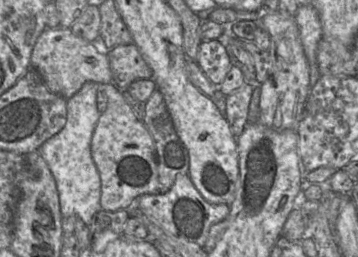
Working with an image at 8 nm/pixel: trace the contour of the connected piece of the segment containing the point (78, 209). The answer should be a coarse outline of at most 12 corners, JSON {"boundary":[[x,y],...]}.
{"boundary":[[98,83],[67,99],[65,126],[38,149],[62,216],[102,210],[91,139]]}

